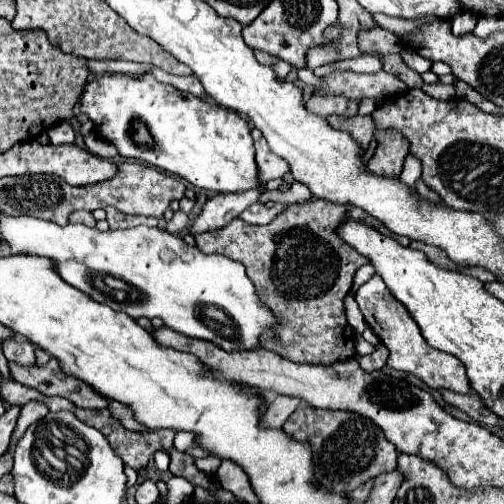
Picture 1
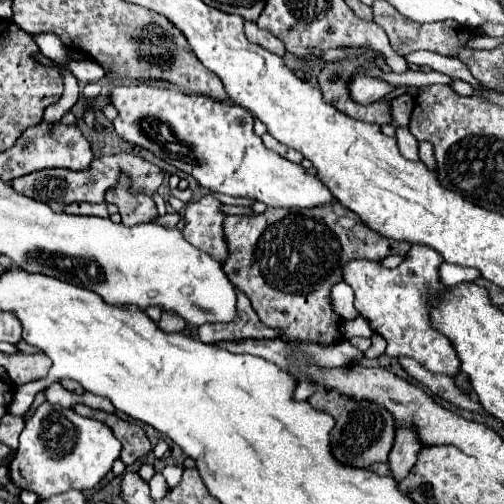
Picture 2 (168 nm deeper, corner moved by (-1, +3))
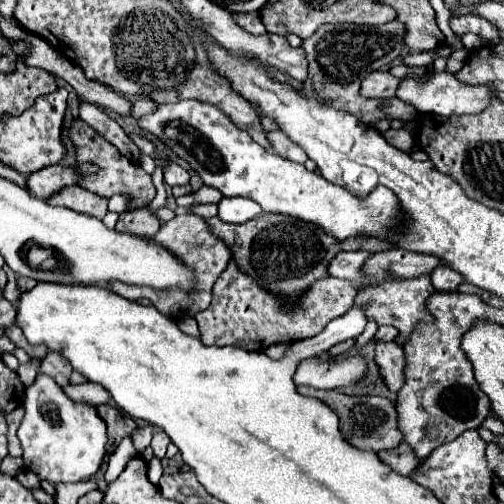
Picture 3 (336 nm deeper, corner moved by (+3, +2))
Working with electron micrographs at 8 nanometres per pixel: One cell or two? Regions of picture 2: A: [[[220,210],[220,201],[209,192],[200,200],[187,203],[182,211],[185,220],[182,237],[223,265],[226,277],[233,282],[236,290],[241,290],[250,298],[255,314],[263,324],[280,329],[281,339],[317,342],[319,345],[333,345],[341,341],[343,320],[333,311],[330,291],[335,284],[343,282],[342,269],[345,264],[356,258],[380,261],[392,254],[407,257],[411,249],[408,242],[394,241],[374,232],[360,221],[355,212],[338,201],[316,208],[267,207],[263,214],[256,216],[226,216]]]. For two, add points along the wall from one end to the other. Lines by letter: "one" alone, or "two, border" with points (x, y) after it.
A: two, border (225, 215), (222, 222), (222, 230), (228, 254), (223, 265)

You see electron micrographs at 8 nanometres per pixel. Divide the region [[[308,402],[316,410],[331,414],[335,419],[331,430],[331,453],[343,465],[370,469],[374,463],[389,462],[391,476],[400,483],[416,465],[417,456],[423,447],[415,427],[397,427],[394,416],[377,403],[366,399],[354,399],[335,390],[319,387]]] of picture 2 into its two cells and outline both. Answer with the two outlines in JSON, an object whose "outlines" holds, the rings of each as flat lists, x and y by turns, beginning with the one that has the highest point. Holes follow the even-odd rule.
{"outlines":[[[321,387,308,398,308,402,314,409,331,414,335,419,330,434,331,453,338,461,343,462,343,465,370,469,376,462,387,461,397,429,395,418,388,410,371,400,354,399]],[[397,427,387,462,389,462,391,476,399,483,416,465,417,456,422,447,423,443,415,427]]]}

